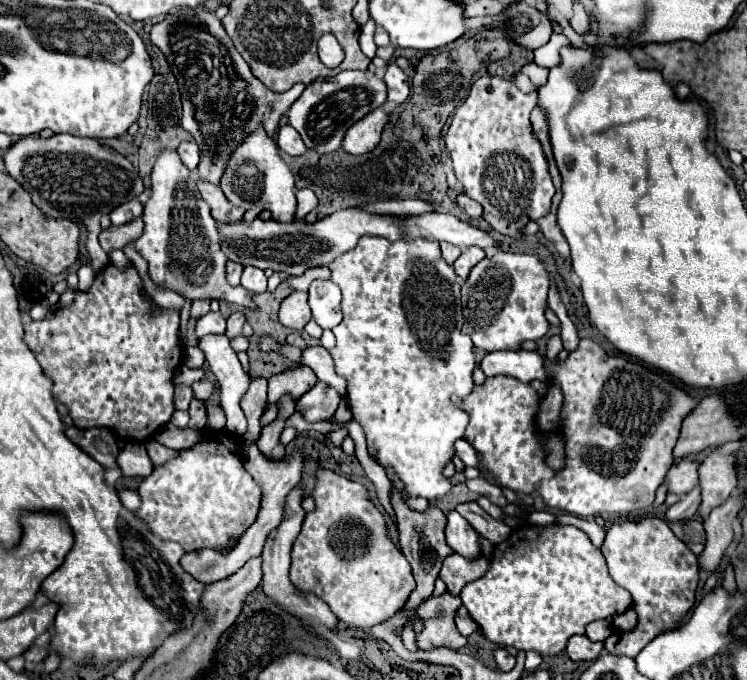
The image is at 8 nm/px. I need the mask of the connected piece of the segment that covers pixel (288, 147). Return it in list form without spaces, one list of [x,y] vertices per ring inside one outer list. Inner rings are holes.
[[[284,125],[278,129],[278,137],[276,137],[278,147],[288,153],[288,155],[302,155],[306,151],[306,145],[302,143],[300,135],[294,131],[294,127]]]

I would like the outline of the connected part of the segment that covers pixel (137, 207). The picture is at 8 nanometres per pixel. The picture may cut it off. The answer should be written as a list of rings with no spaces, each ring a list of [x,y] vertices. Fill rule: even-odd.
[[[132,199],[128,203],[122,203],[120,207],[116,207],[112,213],[110,213],[110,221],[112,225],[124,225],[136,217],[142,215],[142,205],[138,199]]]

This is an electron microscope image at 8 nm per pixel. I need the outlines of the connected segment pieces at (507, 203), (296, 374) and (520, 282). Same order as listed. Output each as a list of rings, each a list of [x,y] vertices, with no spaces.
[[[484,75],[472,85],[468,99],[456,109],[450,129],[446,133],[446,149],[452,157],[454,173],[462,183],[464,193],[484,207],[482,217],[494,231],[512,239],[522,239],[528,221],[536,221],[550,211],[550,201],[556,193],[554,183],[548,175],[546,157],[538,139],[532,133],[532,125],[528,119],[532,109],[536,107],[536,101],[536,93],[524,95],[514,85],[514,81]]]
[[[298,367],[298,369],[292,369],[292,371],[286,371],[282,375],[274,375],[270,381],[268,381],[268,409],[266,413],[262,415],[262,425],[268,425],[274,421],[274,415],[276,415],[276,401],[290,393],[294,395],[294,399],[300,399],[306,391],[310,391],[312,387],[316,385],[316,375],[310,367]]]
[[[498,251],[482,259],[462,285],[462,333],[482,351],[518,351],[522,341],[544,337],[550,327],[544,317],[548,285],[548,271],[534,255]]]

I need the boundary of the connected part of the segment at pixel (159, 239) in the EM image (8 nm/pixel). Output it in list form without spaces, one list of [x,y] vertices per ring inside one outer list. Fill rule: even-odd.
[[[162,149],[152,167],[152,193],[144,205],[142,219],[144,219],[144,233],[136,239],[136,249],[148,261],[148,275],[156,285],[176,291],[188,299],[224,299],[252,311],[256,309],[256,303],[252,301],[250,293],[244,287],[232,287],[226,281],[226,255],[222,255],[218,243],[216,221],[212,219],[210,207],[202,199],[196,187],[196,175],[190,169],[186,169],[176,149]]]

